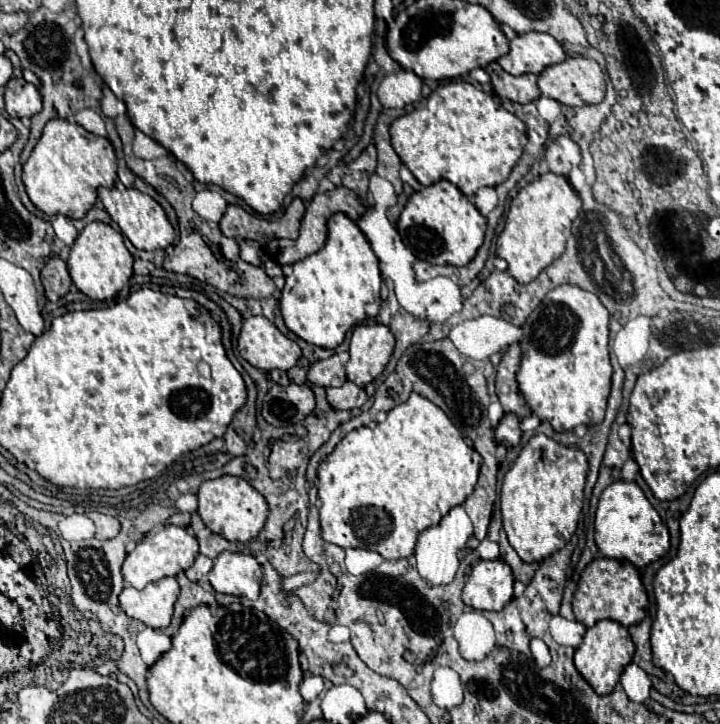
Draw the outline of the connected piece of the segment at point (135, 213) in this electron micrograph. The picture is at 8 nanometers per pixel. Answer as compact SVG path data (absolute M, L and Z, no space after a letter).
M98 188L98 198L104 204L110 218L120 226L122 234L134 244L134 248L150 252L150 250L168 248L174 242L174 228L168 222L164 208L154 198L150 198L148 194L142 194L134 188L128 188L128 190Z

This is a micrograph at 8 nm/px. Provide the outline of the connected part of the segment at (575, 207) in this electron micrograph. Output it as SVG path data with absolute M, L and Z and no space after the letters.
M544 174L522 188L510 204L506 216L506 226L496 242L496 254L506 260L508 274L518 284L528 284L538 278L538 274L562 256L566 248L566 238L570 226L582 208L582 200L572 190L570 182L558 174Z

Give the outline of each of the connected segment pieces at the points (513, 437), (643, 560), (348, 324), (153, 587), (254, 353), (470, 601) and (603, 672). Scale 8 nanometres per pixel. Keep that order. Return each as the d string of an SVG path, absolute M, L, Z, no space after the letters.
M506 414L502 418L502 422L494 428L494 442L496 444L504 444L506 448L514 448L520 444L520 422L518 418L514 418L514 414Z
M612 482L598 500L598 510L594 518L596 546L606 558L614 558L618 562L630 562L636 568L644 568L650 562L664 556L670 548L668 528L660 520L654 506L648 502L644 492L634 482Z
M334 214L328 220L326 246L292 264L292 274L286 276L282 288L280 312L290 332L308 344L330 348L342 344L346 332L366 318L376 318L380 310L382 274L378 258L372 252L362 230L346 216Z
M162 578L158 582L150 582L144 590L126 586L118 596L118 600L120 600L120 608L130 618L136 618L146 626L158 630L170 624L178 594L180 594L180 586L176 578Z
M250 316L244 320L238 338L238 352L262 372L270 372L274 368L290 370L302 356L298 344L286 338L264 316Z
M480 560L472 568L462 592L466 606L476 610L502 610L512 600L514 576L502 560Z
M600 620L584 634L584 642L574 654L574 666L582 674L582 678L594 688L594 692L606 696L618 684L618 678L622 670L632 662L632 656L634 656L634 642L628 634L628 628L624 628L614 620Z

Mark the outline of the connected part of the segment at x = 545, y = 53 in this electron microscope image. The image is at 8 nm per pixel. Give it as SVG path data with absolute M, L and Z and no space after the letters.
M528 32L510 40L510 52L498 60L498 64L512 76L540 74L552 64L566 60L566 52L558 40L550 34Z

